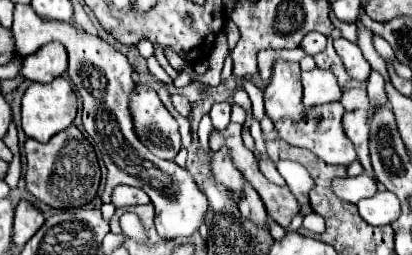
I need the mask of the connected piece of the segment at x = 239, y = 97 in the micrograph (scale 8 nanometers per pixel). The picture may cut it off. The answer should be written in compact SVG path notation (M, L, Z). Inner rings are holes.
M238 88L234 91L233 99L236 104L242 106L244 109L249 111L249 118L246 118L246 121L244 123L244 126L249 130L253 114L252 103L248 94L242 88Z

